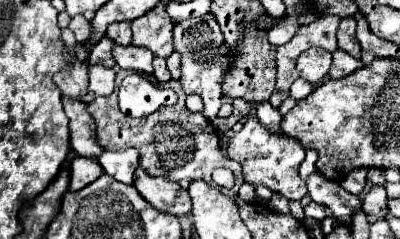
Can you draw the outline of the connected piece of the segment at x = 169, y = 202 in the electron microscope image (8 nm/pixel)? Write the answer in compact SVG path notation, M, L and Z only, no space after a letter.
M141 166L135 170L133 186L137 192L159 212L167 212L173 216L185 216L191 212L191 198L187 190L183 190L177 182L167 178L149 176Z

